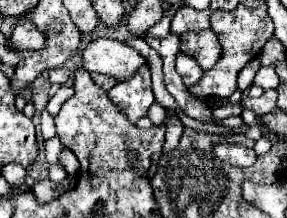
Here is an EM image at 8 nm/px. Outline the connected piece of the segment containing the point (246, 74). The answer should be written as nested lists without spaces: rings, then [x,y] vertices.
[[[252,59],[252,61],[238,73],[238,79],[236,79],[238,91],[246,91],[246,89],[252,85],[252,79],[254,79],[254,75],[256,75],[258,69],[260,69],[260,61],[258,61],[258,59]]]

